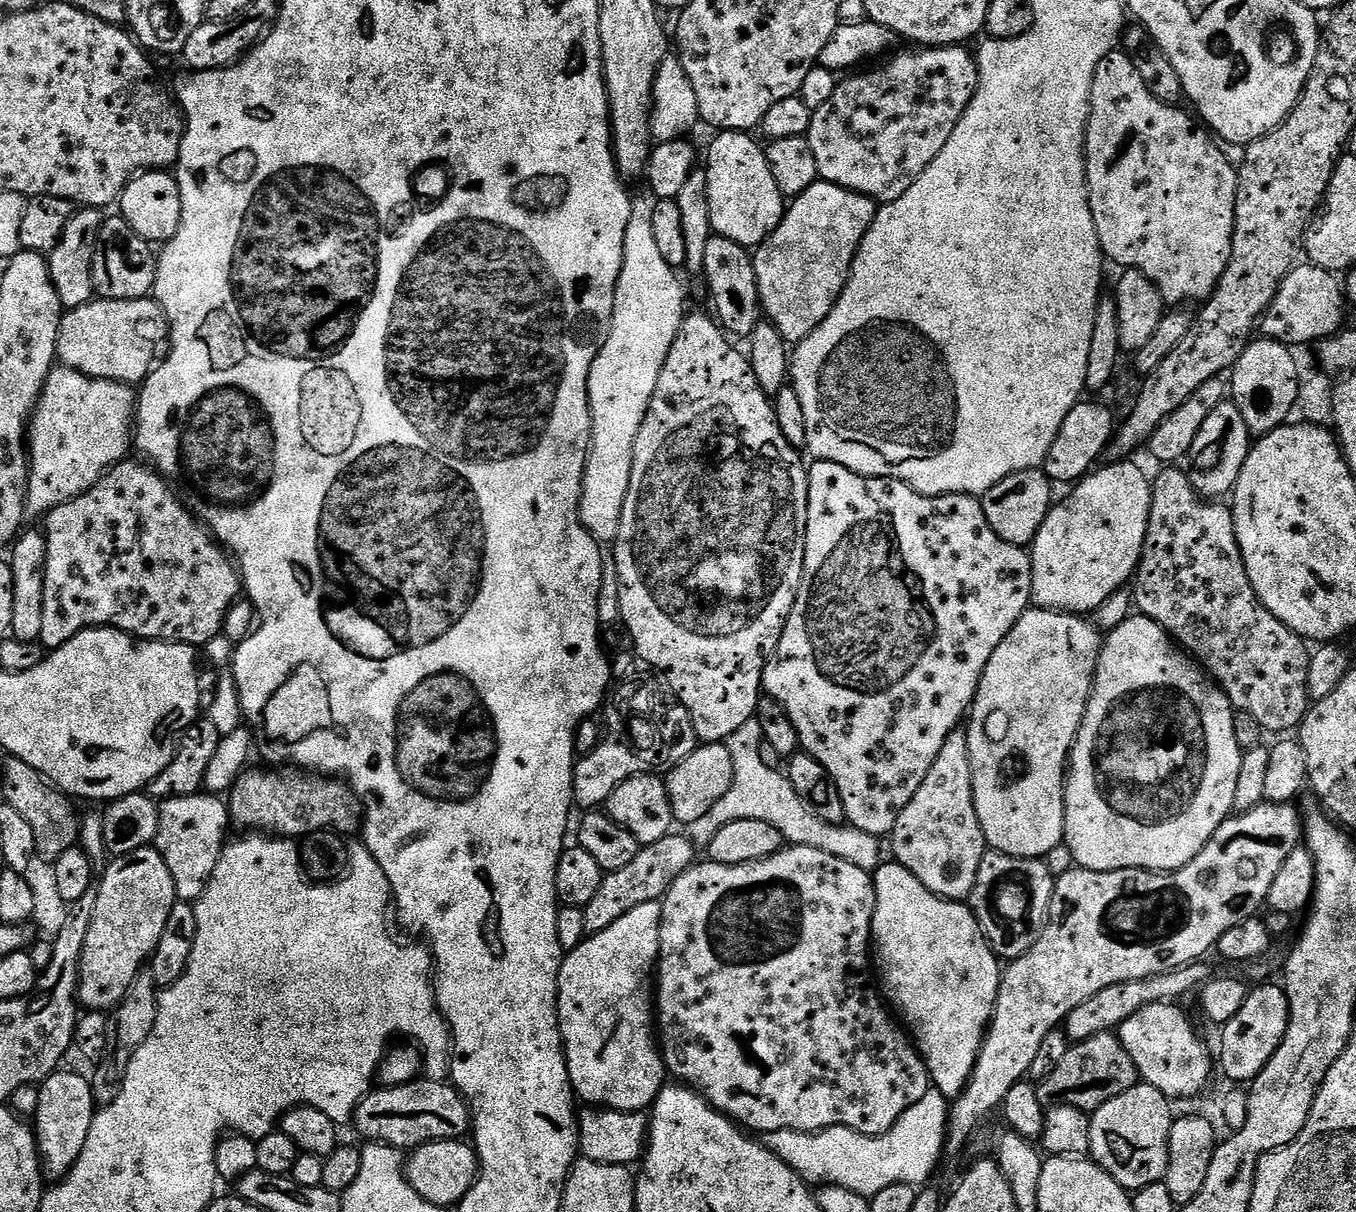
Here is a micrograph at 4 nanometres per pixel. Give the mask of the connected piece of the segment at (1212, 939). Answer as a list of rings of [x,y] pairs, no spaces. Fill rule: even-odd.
[[[1265,802],[1256,808],[1251,808],[1246,813],[1233,815],[1231,818],[1224,820],[1222,826],[1218,826],[1218,830],[1212,835],[1210,842],[1206,842],[1203,850],[1186,866],[1178,869],[1177,872],[1148,872],[1145,868],[1095,872],[1094,870],[1074,866],[1066,874],[1056,877],[1056,885],[1054,886],[1054,894],[1048,911],[1048,922],[1044,925],[1044,933],[1040,935],[1038,942],[1034,942],[1034,946],[1026,954],[1022,954],[1018,959],[1011,961],[1003,969],[998,998],[996,999],[996,1009],[992,1015],[992,1023],[989,1024],[988,1032],[984,1036],[984,1044],[980,1047],[978,1062],[974,1066],[972,1077],[968,1079],[968,1084],[964,1087],[964,1093],[951,1101],[948,1109],[948,1141],[944,1144],[944,1155],[949,1161],[951,1159],[956,1160],[963,1154],[964,1147],[971,1142],[972,1135],[983,1126],[984,1119],[995,1108],[997,1111],[1003,1105],[1006,1094],[1010,1094],[1010,1089],[1031,1073],[1034,1066],[1034,1057],[1038,1055],[1038,1050],[1046,1039],[1046,1034],[1057,1031],[1067,1020],[1069,1014],[1072,1013],[1074,1006],[1082,1006],[1082,1002],[1094,998],[1094,994],[1098,994],[1098,990],[1106,990],[1106,986],[1114,986],[1131,980],[1146,980],[1149,976],[1161,976],[1167,972],[1184,968],[1187,964],[1203,961],[1205,959],[1204,955],[1215,949],[1217,942],[1222,938],[1222,934],[1226,934],[1226,930],[1238,926],[1238,922],[1253,919],[1259,913],[1256,911],[1260,907],[1262,909],[1265,907],[1270,894],[1270,885],[1273,884],[1278,870],[1282,870],[1282,862],[1286,862],[1286,858],[1290,858],[1290,854],[1296,848],[1301,847],[1302,844],[1302,812],[1301,809],[1298,810],[1296,807],[1295,803],[1269,804]]]

